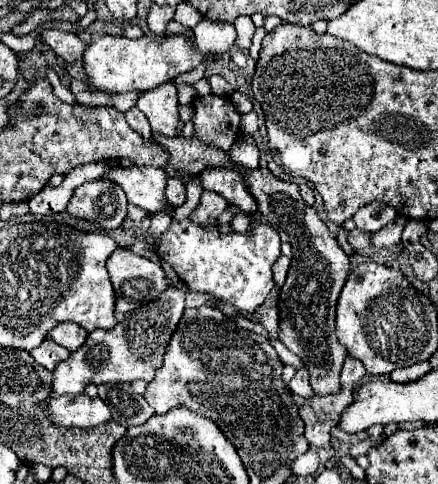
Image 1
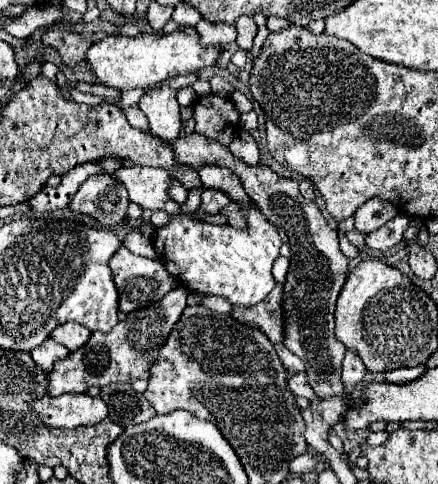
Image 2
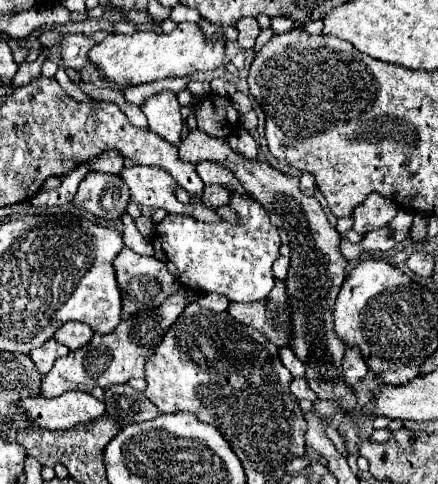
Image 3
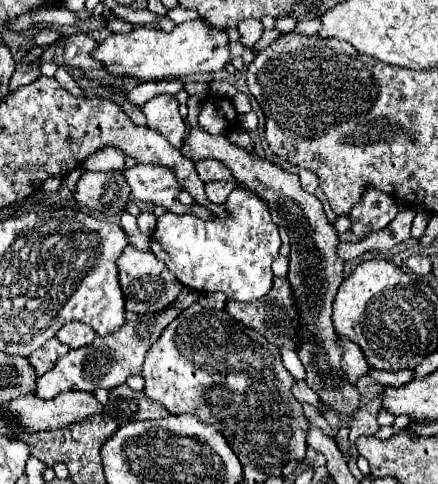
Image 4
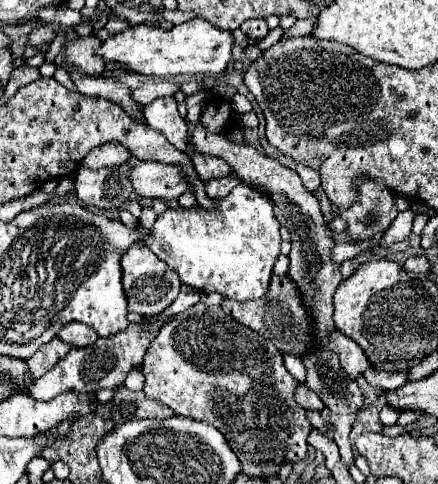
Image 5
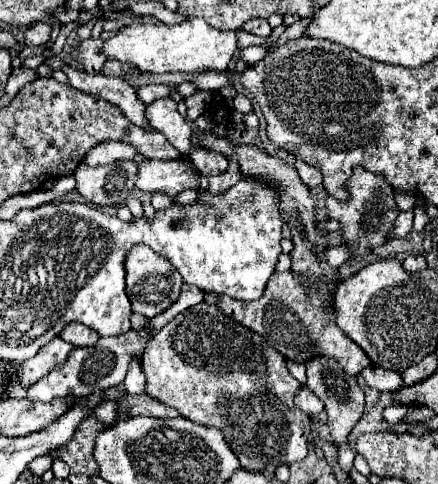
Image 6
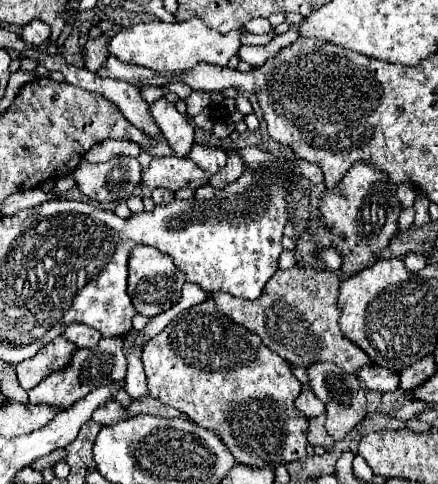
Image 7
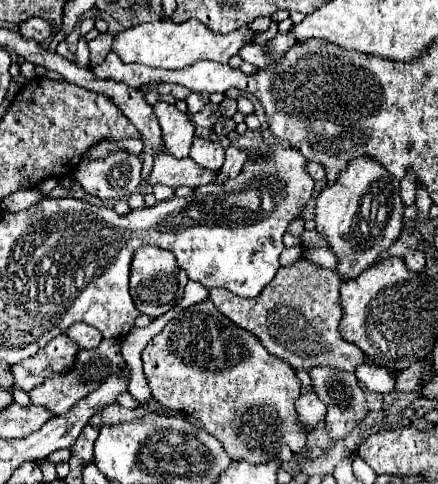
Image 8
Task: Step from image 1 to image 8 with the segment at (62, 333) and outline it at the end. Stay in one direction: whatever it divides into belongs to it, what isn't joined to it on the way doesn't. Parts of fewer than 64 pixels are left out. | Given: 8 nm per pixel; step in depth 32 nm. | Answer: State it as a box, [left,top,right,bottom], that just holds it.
[68,324,102,350]

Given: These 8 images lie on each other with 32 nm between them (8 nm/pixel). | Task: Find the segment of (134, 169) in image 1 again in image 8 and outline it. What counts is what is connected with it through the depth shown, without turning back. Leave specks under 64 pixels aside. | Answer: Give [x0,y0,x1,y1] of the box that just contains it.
[150,154,218,188]

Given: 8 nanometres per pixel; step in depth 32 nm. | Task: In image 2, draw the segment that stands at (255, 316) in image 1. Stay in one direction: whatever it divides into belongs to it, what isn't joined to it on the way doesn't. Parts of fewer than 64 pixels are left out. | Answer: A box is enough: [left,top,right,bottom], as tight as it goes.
[232,284,284,344]

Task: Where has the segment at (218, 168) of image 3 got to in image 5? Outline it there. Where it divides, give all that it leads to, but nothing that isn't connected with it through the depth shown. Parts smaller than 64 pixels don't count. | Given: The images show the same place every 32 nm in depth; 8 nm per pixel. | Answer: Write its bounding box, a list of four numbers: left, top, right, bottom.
[190,156,230,180]

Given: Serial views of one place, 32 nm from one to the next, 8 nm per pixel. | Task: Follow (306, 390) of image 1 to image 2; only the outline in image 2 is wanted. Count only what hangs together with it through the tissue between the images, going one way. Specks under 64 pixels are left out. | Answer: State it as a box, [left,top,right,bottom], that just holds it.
[288,374,316,400]

